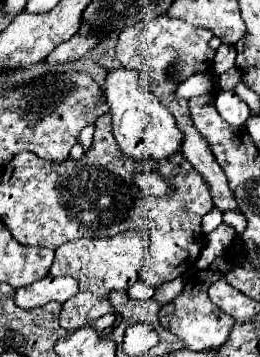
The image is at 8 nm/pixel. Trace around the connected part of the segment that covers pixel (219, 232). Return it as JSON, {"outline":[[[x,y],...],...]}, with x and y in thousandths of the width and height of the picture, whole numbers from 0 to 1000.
{"outline":[[[862,622],[831,644],[792,655],[792,689],[769,706],[769,723],[762,723],[754,745],[769,756],[792,756],[831,717],[854,717],[877,700],[877,689],[892,683],[900,661],[908,661],[908,644],[892,633],[877,633],[877,627],[862,627]]]}

